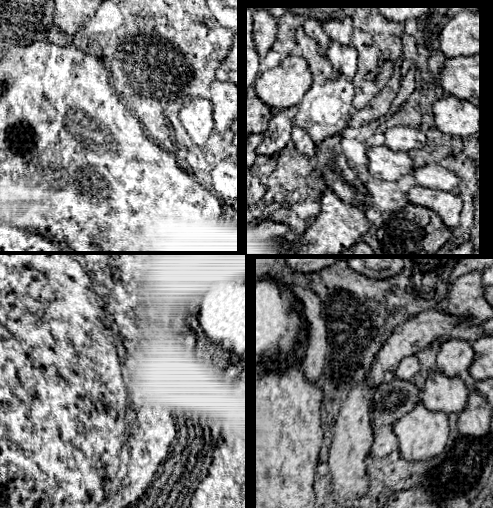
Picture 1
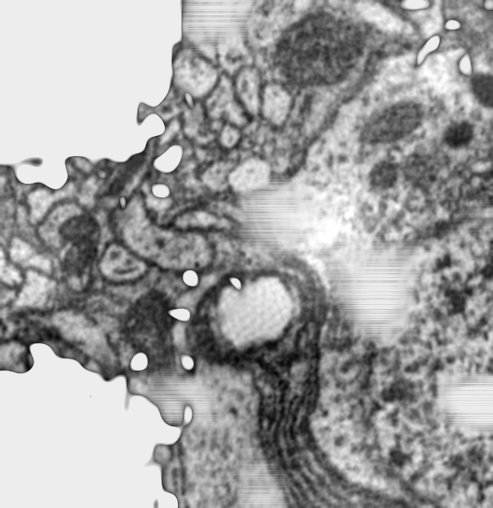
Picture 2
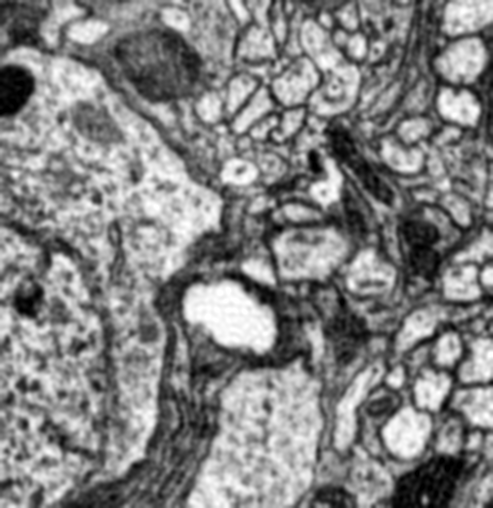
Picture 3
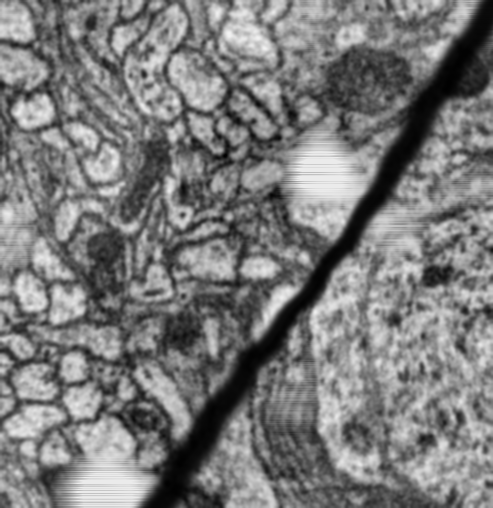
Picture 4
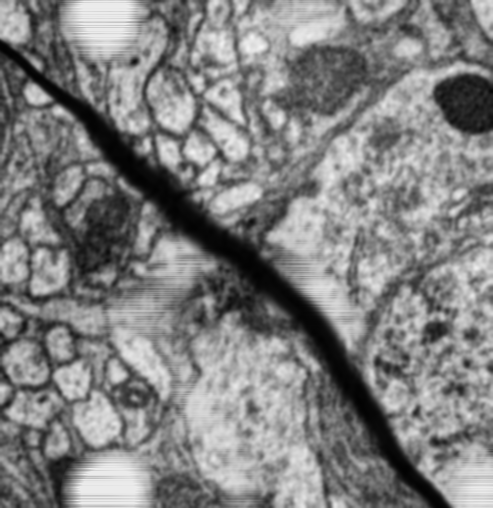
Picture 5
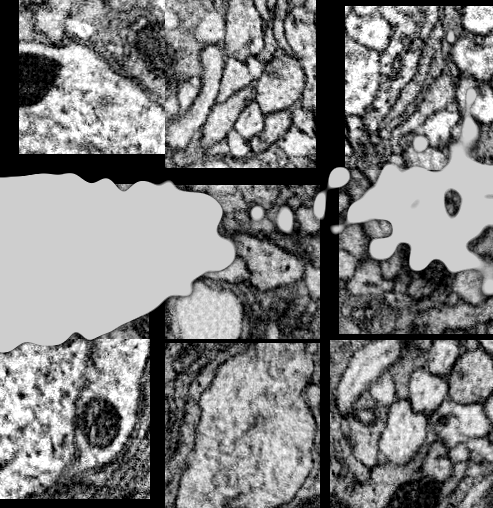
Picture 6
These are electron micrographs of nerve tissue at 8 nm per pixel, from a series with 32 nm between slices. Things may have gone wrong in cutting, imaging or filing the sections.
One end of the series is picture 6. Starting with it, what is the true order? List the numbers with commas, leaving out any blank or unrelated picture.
6, 5, 4, 3, 2, 1

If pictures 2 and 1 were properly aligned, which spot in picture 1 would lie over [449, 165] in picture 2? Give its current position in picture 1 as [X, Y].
[23, 172]

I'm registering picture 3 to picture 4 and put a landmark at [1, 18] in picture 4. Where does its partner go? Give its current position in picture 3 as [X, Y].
[471, 12]

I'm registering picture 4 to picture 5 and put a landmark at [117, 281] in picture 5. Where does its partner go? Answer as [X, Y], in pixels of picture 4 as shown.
[126, 307]

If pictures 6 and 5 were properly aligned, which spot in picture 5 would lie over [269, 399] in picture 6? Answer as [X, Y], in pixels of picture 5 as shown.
[232, 376]

